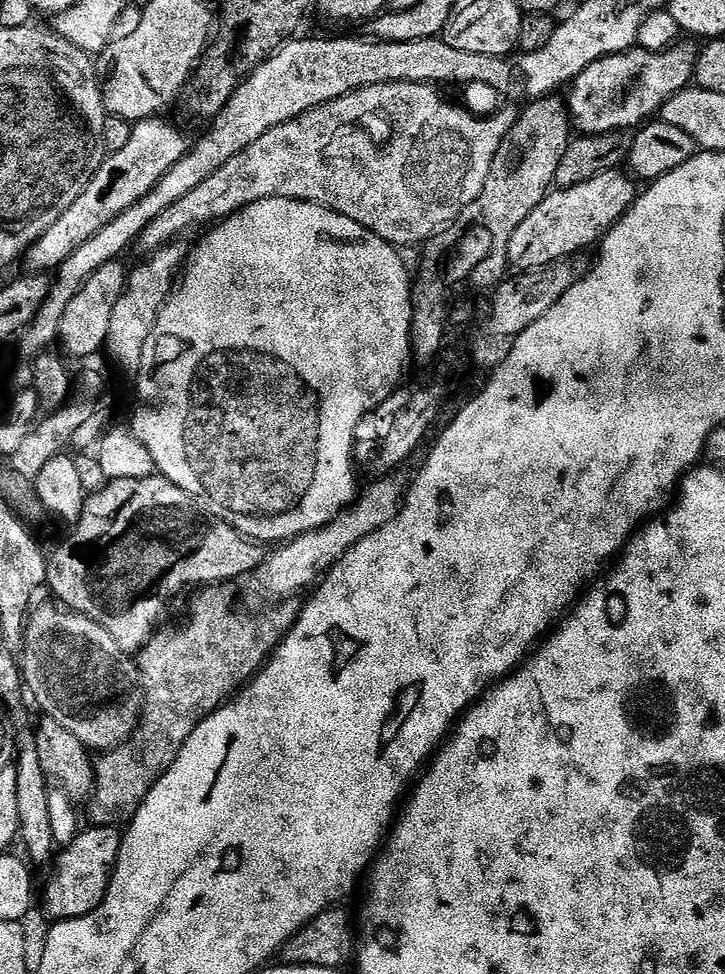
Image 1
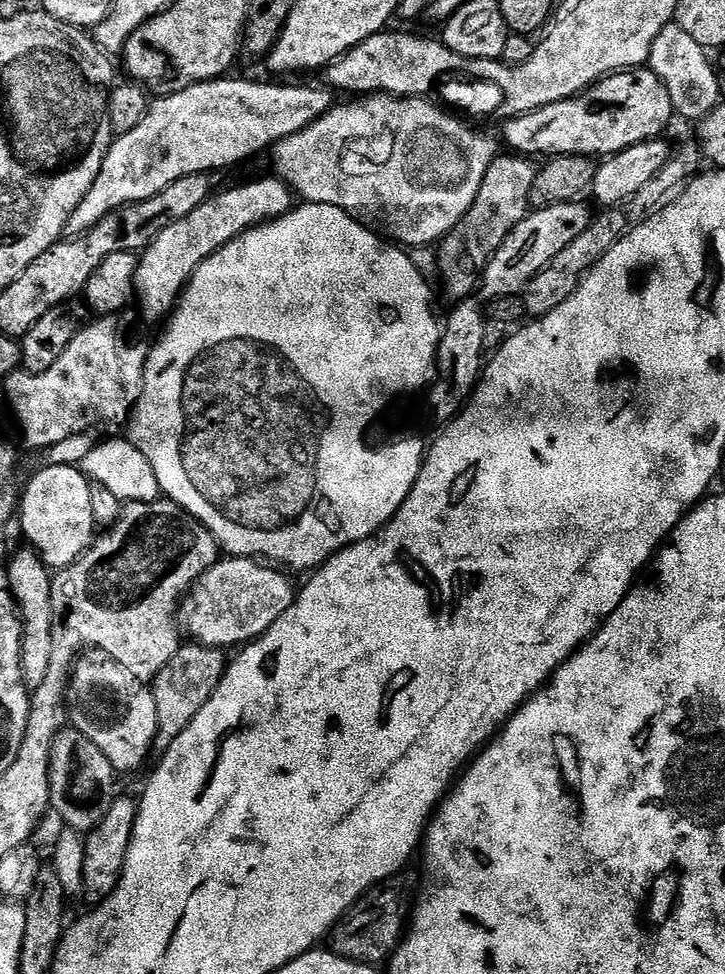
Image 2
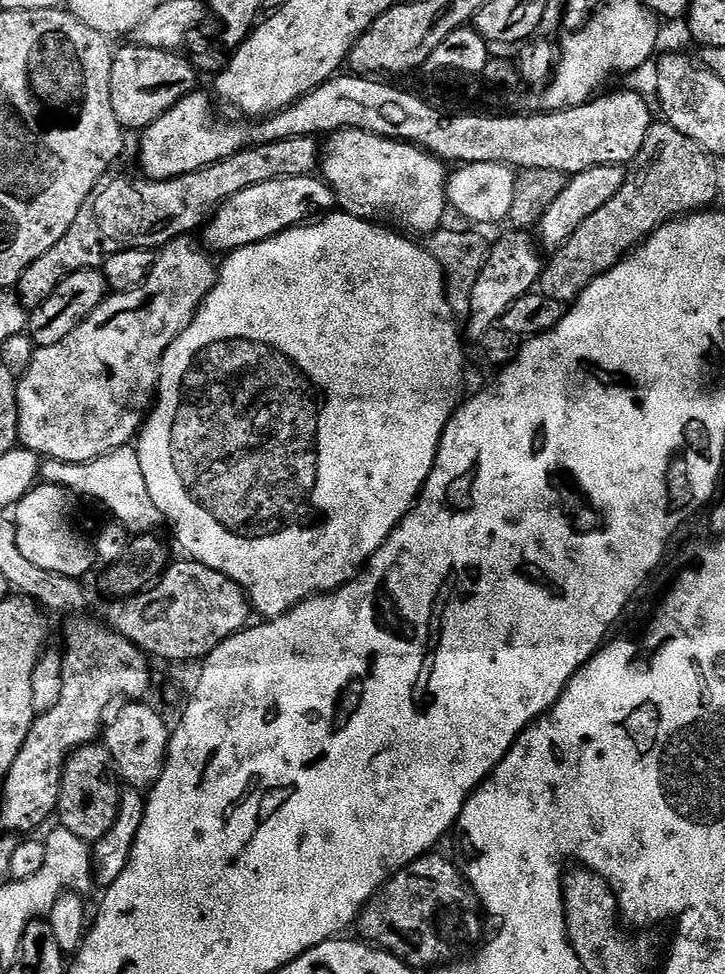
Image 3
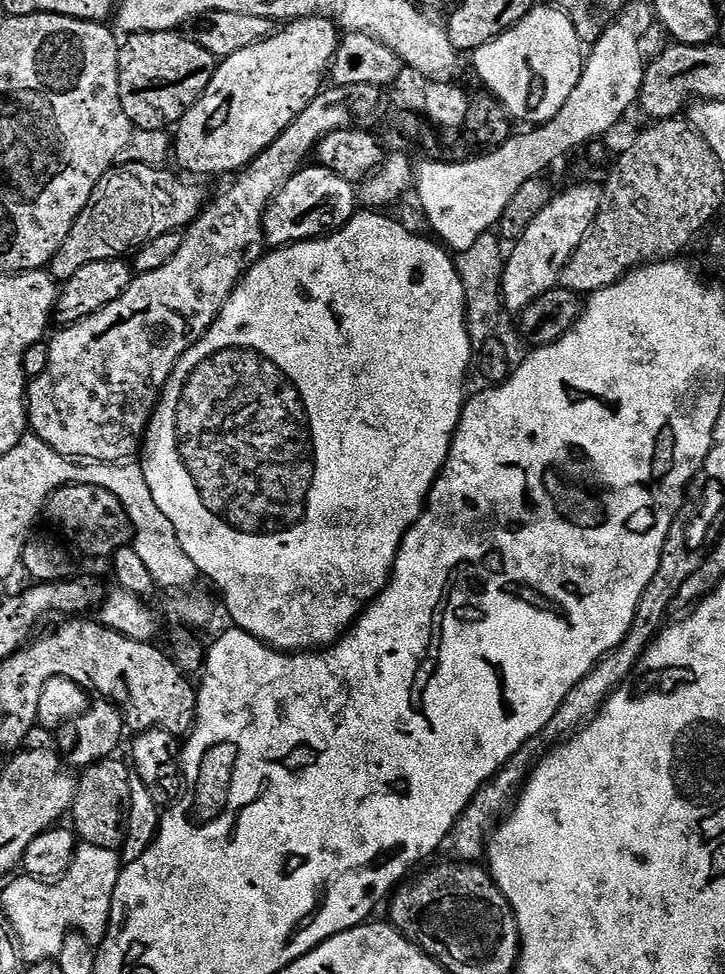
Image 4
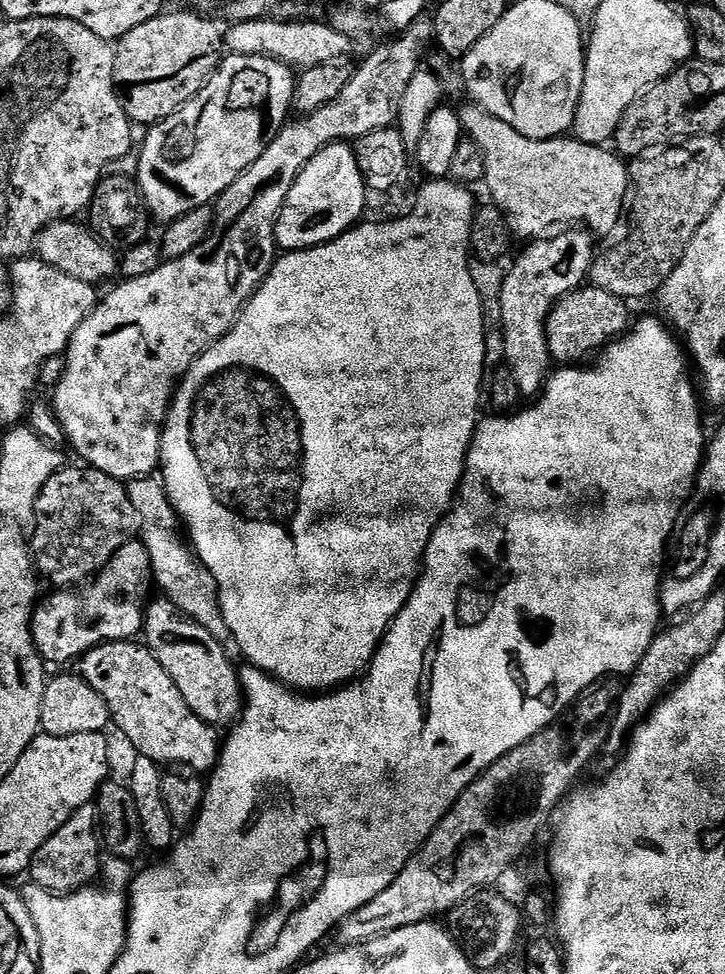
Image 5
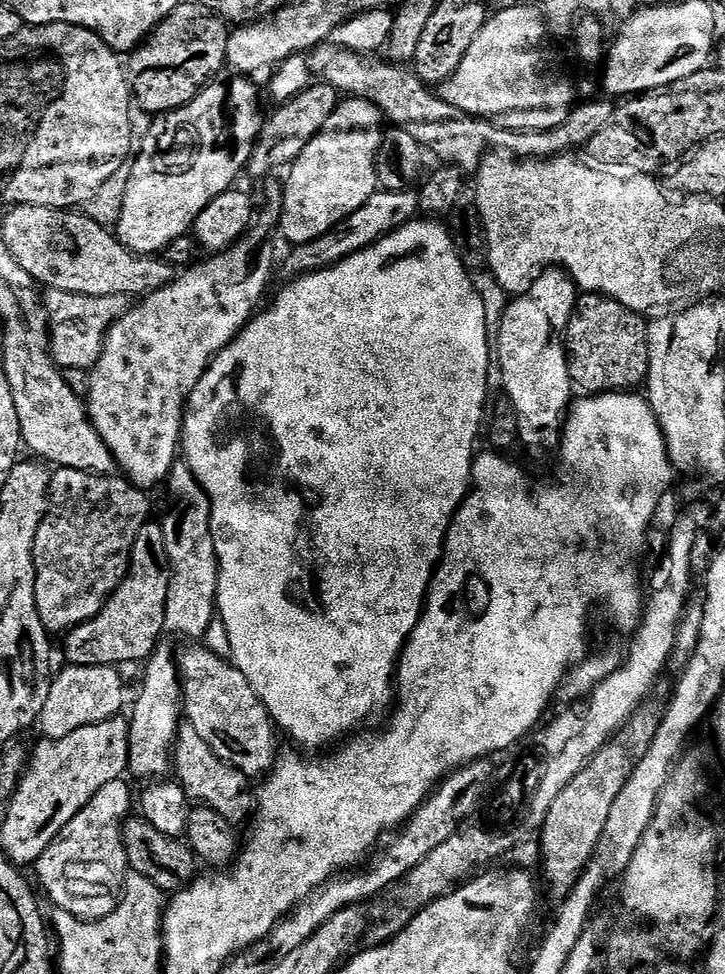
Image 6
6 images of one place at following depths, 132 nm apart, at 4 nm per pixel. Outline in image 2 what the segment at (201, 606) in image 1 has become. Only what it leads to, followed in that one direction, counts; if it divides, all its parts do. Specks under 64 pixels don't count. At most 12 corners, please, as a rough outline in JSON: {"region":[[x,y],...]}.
{"region":[[188,642],[150,687],[157,749],[171,746],[214,692],[219,647]]}

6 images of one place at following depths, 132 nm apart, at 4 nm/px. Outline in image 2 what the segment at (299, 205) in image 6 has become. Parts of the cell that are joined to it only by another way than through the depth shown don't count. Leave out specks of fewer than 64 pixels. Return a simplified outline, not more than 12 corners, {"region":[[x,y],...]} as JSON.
{"region":[[256,180],[209,196],[139,253],[135,303],[163,321],[188,281],[294,193]]}

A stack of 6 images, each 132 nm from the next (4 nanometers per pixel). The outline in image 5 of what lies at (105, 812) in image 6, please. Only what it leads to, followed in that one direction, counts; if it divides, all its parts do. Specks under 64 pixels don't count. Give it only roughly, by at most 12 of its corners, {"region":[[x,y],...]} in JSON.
{"region":[[84,804],[36,851],[31,883],[67,894],[102,872],[102,840]]}

